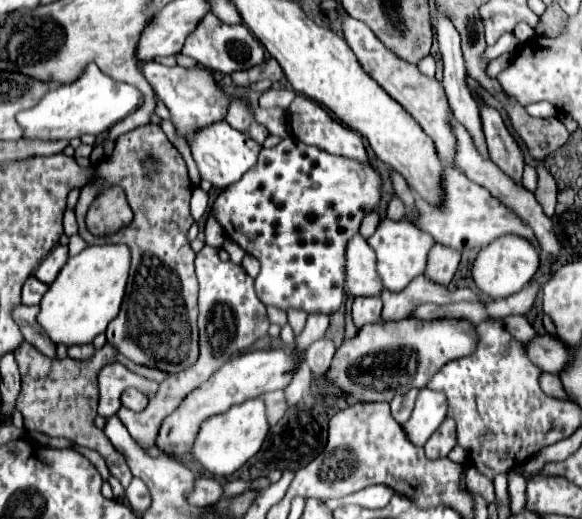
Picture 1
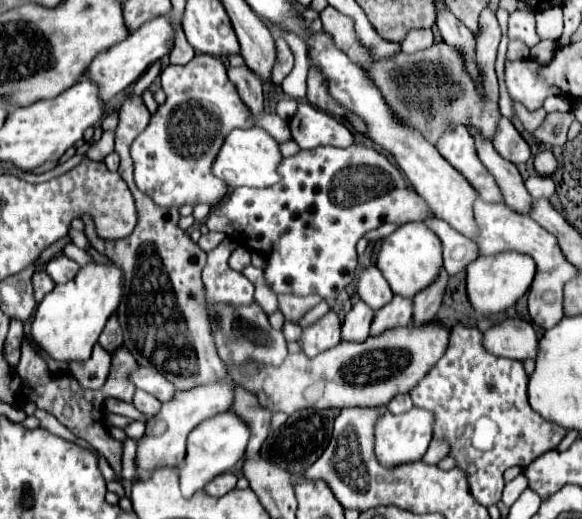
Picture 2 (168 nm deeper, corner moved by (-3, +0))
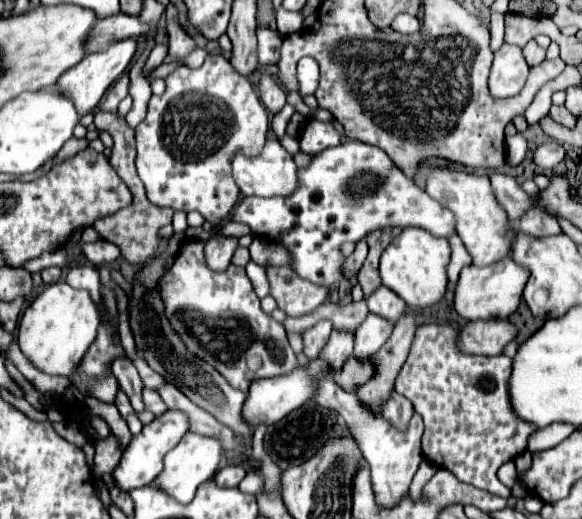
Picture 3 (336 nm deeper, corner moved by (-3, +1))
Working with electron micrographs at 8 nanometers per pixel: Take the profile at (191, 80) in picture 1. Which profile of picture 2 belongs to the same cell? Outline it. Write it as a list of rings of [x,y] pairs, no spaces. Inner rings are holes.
[[[199,54],[185,66],[169,64],[161,72],[161,88],[167,94],[167,102],[157,108],[157,114],[151,114],[151,122],[147,128],[135,138],[131,146],[131,156],[135,162],[135,184],[141,192],[145,192],[157,206],[197,206],[207,202],[209,206],[217,206],[229,192],[227,184],[213,176],[211,166],[229,136],[235,128],[253,128],[253,114],[239,98],[235,84],[227,78],[227,68],[221,58]]]

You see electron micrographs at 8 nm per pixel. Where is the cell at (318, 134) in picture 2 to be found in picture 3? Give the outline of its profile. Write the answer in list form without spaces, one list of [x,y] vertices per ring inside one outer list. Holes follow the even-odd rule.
[[[307,119],[299,133],[299,147],[307,155],[317,155],[327,147],[335,147],[341,143],[341,133],[331,121]]]

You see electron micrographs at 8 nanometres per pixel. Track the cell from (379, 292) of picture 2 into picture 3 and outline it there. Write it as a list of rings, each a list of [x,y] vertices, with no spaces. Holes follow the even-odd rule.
[[[383,285],[379,289],[375,289],[365,301],[367,301],[367,307],[369,307],[371,313],[381,315],[381,317],[385,317],[385,319],[389,319],[393,323],[405,311],[405,301],[397,293],[393,293],[391,289],[387,289]]]

